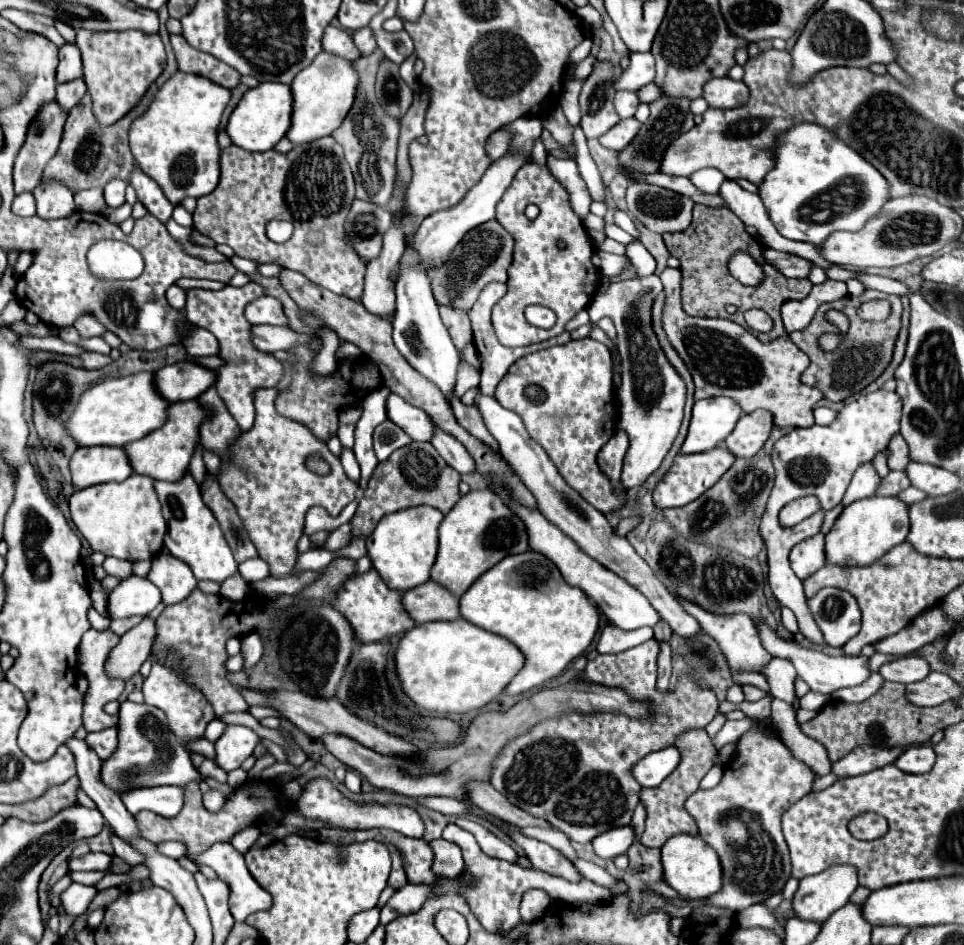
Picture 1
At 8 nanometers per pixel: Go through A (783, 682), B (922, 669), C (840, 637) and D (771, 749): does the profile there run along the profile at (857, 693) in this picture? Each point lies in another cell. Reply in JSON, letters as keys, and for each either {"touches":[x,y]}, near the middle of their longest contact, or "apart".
{"A":"apart","B":{"touches":[880,676]},"C":"apart","D":"apart"}

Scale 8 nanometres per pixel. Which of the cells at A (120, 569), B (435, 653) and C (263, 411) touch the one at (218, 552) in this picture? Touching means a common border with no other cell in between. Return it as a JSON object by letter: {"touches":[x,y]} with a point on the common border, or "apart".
{"A":"apart","B":"apart","C":{"touches":[267,564]}}

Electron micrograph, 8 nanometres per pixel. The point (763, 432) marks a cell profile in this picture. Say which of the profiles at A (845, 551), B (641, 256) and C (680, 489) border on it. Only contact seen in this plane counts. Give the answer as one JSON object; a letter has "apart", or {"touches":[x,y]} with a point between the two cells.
{"A":"apart","B":"apart","C":{"touches":[730,450]}}

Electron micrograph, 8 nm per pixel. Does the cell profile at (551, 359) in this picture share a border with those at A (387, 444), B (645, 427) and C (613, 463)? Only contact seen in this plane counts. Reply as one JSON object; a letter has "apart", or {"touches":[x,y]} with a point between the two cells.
{"A":"apart","B":{"touches":[618,408]},"C":{"touches":[599,465]}}

